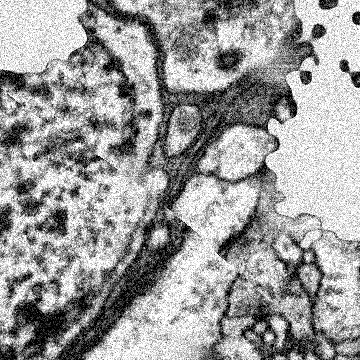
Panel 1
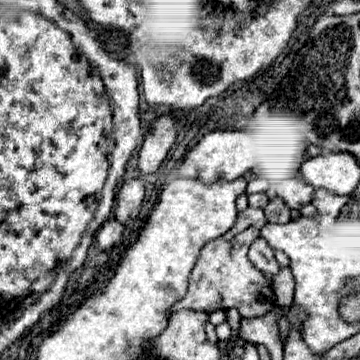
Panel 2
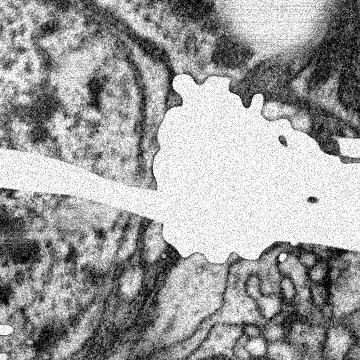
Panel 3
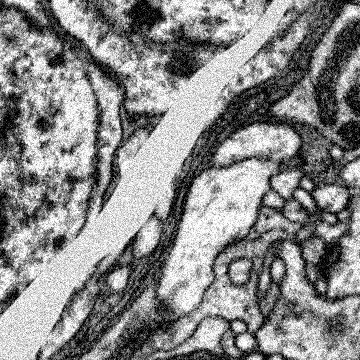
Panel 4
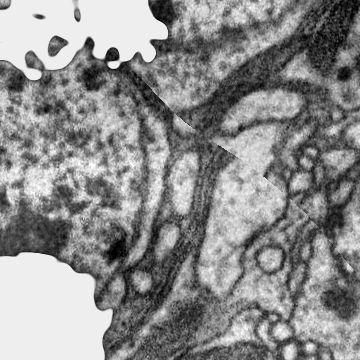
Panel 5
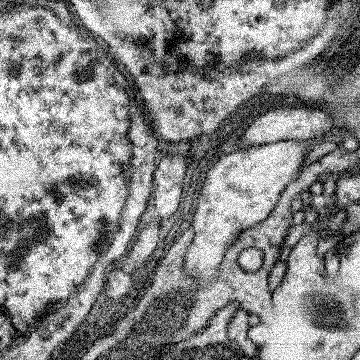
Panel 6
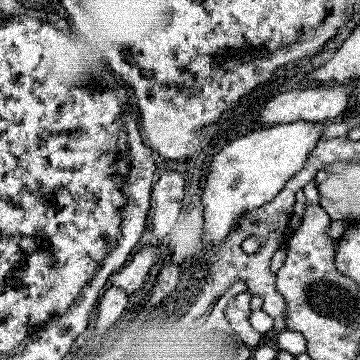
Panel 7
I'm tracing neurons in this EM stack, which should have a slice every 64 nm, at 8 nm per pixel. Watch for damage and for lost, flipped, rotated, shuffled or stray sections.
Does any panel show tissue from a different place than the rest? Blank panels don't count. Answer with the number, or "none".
none

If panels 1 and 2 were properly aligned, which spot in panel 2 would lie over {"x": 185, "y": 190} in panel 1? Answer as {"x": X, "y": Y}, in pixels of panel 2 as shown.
{"x": 161, "y": 197}

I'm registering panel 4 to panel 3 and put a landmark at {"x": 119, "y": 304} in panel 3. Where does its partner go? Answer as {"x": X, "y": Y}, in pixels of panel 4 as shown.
{"x": 111, "y": 287}

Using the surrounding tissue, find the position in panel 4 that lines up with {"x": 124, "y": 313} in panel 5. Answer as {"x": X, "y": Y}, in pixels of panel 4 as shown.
{"x": 96, "y": 316}

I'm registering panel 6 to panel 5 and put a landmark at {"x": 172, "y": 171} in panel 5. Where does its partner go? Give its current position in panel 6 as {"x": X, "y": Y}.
{"x": 158, "y": 169}

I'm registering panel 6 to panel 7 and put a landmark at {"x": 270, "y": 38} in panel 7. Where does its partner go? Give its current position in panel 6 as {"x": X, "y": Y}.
{"x": 269, "y": 50}

